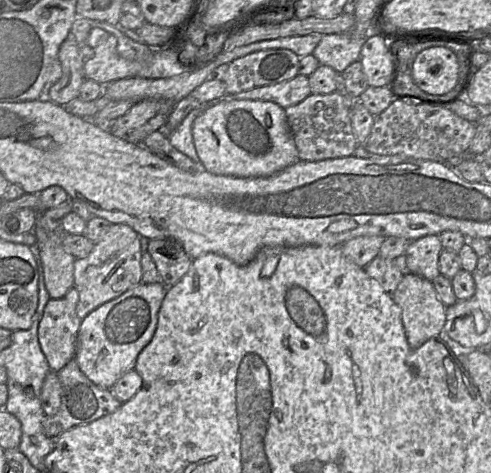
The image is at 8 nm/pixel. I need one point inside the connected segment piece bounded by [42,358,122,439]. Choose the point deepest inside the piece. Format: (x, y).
(82, 402)

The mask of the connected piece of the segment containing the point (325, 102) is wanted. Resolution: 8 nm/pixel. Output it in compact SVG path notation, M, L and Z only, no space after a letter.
M340 92L311 94L284 110L300 160L315 162L354 154L358 143L352 129L350 108Z

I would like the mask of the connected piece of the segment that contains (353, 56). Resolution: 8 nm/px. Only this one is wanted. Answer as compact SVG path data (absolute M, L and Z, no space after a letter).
M350 33L323 35L312 55L320 65L342 73L350 64L360 59L360 52L366 39Z

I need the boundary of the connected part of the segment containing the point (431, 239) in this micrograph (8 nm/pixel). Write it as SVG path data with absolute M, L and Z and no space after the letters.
M426 235L412 241L405 252L408 273L432 282L440 275L439 256L443 249L439 235Z

